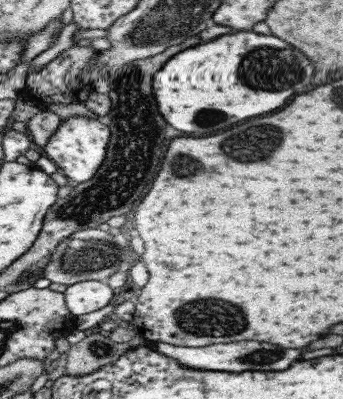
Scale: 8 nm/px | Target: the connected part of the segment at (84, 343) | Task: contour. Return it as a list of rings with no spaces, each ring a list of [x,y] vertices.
[[[98,330],[89,331],[79,342],[70,345],[65,356],[64,374],[71,377],[83,377],[92,374],[103,364],[111,364],[119,358],[123,352],[127,352],[133,346],[154,346],[149,340],[145,340],[139,334],[130,338],[127,342],[116,343]]]

